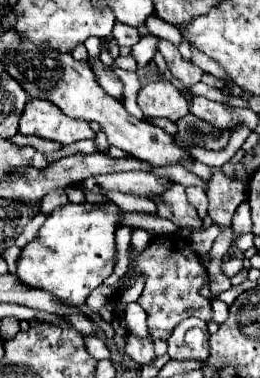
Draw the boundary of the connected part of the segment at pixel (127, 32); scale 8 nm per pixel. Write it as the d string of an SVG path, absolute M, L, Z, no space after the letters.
M115 23L113 39L120 47L132 47L140 38L141 35L139 35L137 28L123 25L123 23Z

